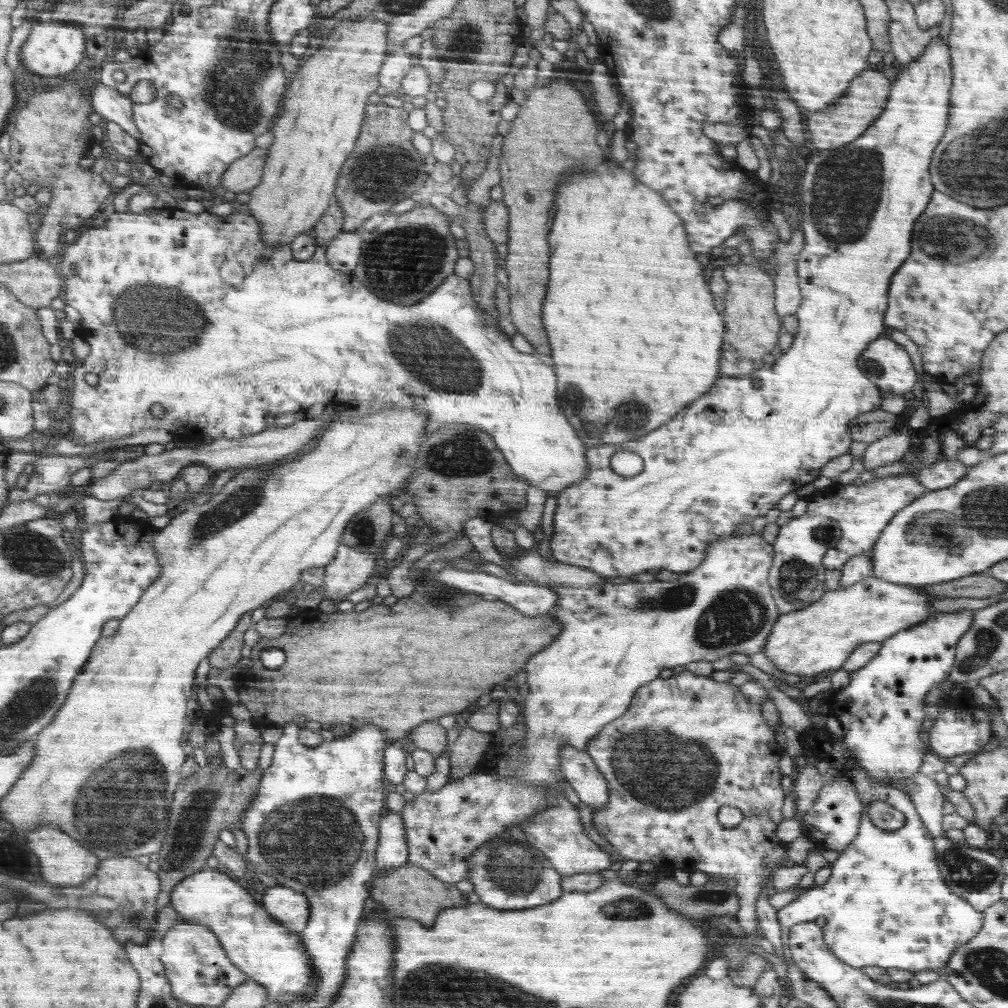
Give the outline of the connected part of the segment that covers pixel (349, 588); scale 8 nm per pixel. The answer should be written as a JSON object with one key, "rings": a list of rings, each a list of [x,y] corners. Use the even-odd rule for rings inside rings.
{"rings":[[[340,546],[335,560],[325,567],[322,585],[308,589],[320,592],[325,599],[344,598],[375,578],[373,572],[376,564],[376,558],[370,552]]]}

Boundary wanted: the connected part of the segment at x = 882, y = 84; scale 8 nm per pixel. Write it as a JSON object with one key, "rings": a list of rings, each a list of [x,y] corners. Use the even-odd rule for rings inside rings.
{"rings":[[[868,68],[864,76],[860,76],[852,88],[848,88],[848,96],[844,96],[844,100],[836,99],[836,104],[832,104],[832,108],[824,108],[824,112],[809,113],[807,126],[813,151],[844,147],[856,140],[882,114],[890,96],[890,80],[877,69]]]}

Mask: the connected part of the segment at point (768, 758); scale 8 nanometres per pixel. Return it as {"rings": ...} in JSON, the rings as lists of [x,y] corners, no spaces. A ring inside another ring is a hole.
{"rings":[[[687,670],[666,679],[659,677],[652,680],[651,683],[644,684],[644,687],[639,688],[638,693],[632,700],[632,712],[624,712],[624,716],[620,716],[620,720],[616,724],[608,724],[608,728],[604,728],[604,732],[600,732],[600,736],[596,736],[596,740],[592,740],[592,748],[586,750],[595,765],[603,772],[603,776],[610,786],[608,804],[602,810],[597,810],[593,814],[594,827],[616,848],[616,852],[621,856],[622,860],[637,861],[638,863],[654,862],[656,866],[671,868],[673,871],[686,870],[690,874],[696,872],[696,870],[702,870],[709,876],[714,875],[718,879],[734,879],[736,895],[740,898],[740,908],[736,912],[736,918],[746,934],[756,935],[757,933],[754,932],[756,924],[758,924],[756,922],[756,906],[752,906],[752,904],[756,902],[760,890],[770,885],[773,871],[787,857],[786,848],[782,848],[782,842],[776,836],[776,828],[784,820],[784,816],[780,812],[782,802],[784,802],[782,800],[784,790],[782,790],[782,784],[780,784],[782,782],[782,772],[778,770],[778,762],[780,762],[780,756],[782,756],[784,750],[776,750],[776,746],[778,746],[776,732],[762,718],[760,706],[750,703],[739,687],[732,685],[729,681],[716,681],[710,677],[696,675]],[[724,805],[734,805],[734,807],[741,810],[743,820],[738,826],[723,828],[717,822],[718,809]]]}

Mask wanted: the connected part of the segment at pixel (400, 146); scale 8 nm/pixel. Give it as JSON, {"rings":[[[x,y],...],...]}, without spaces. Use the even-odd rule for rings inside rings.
{"rings":[[[382,90],[380,94],[372,96],[355,150],[351,152],[350,160],[347,159],[348,164],[344,164],[344,172],[340,172],[340,184],[336,186],[336,200],[343,212],[342,231],[364,228],[368,220],[383,216],[401,200],[410,199],[416,194],[421,196],[420,192],[428,188],[428,180],[432,180],[432,176],[424,170],[424,166],[428,164],[428,155],[416,149],[413,141],[415,136],[416,128],[412,128],[412,108],[397,103],[397,97],[390,90]]]}

